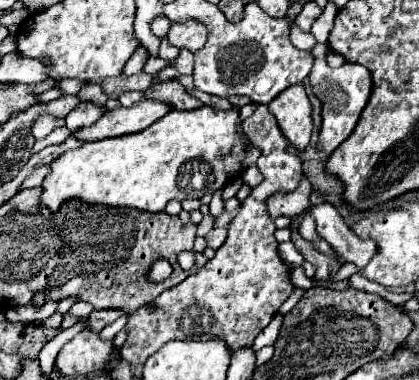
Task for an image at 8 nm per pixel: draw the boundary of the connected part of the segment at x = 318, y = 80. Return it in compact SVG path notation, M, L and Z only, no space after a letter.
M318 43L314 49L314 67L310 71L310 81L314 87L314 93L320 97L322 101L322 129L320 129L320 141L318 145L322 147L322 151L326 155L330 155L356 127L362 109L368 105L370 95L372 95L372 75L366 67L362 65L354 65L354 63L344 63L338 69L330 69L326 63L326 45Z

